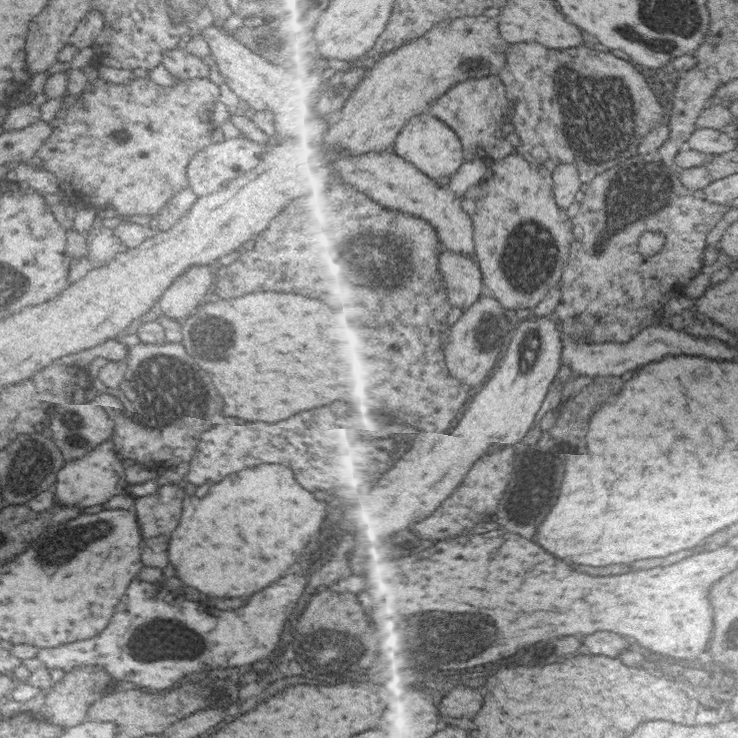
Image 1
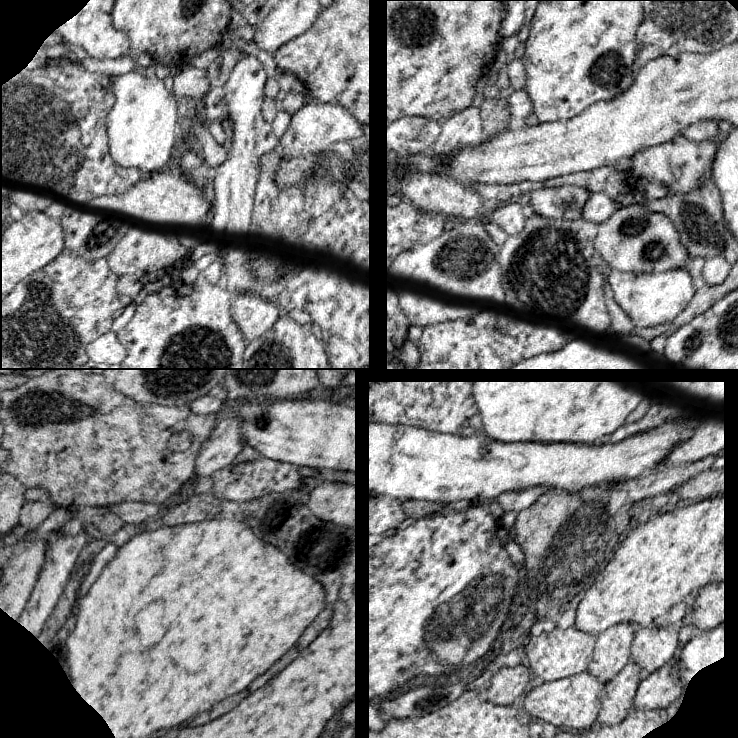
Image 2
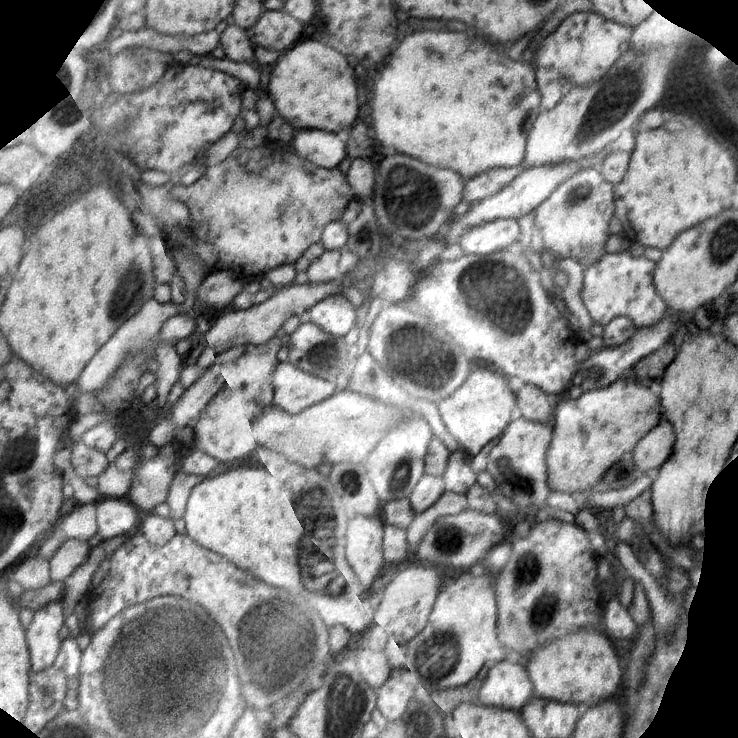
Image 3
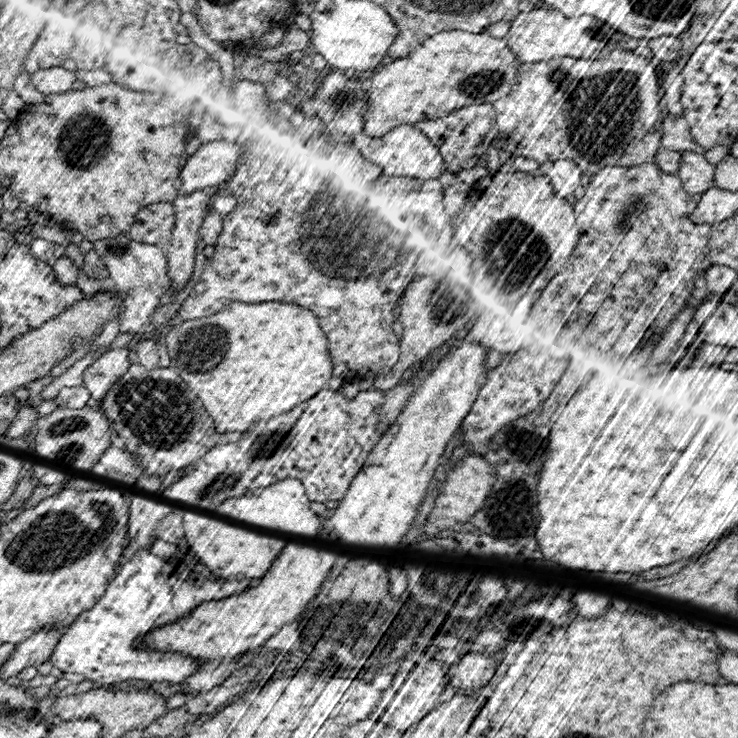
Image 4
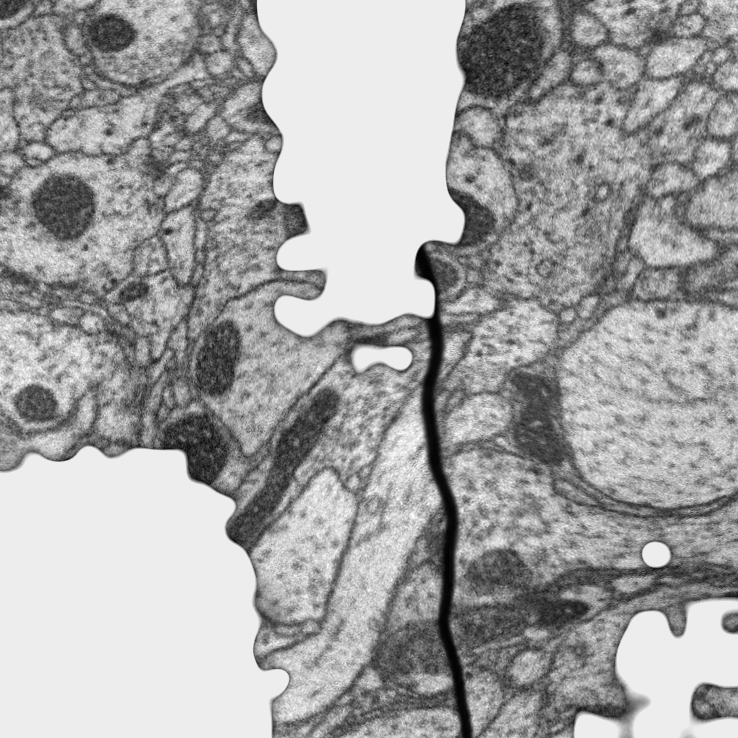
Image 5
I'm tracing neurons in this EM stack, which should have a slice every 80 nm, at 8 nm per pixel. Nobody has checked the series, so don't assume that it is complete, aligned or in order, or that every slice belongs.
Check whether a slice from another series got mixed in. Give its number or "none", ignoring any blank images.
3

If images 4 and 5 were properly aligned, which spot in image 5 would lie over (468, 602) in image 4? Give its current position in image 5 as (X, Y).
(508, 605)

